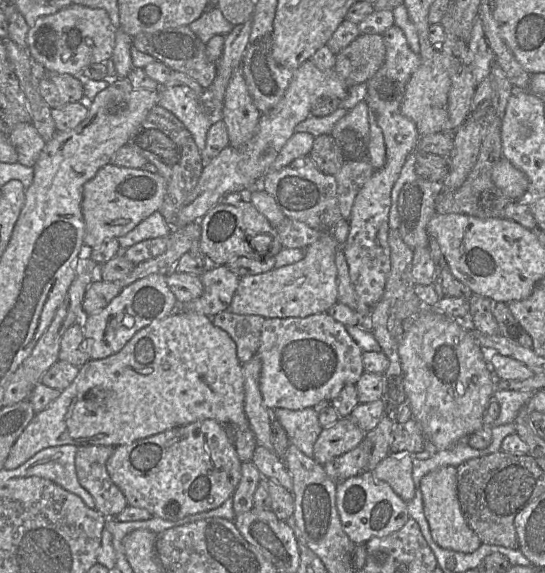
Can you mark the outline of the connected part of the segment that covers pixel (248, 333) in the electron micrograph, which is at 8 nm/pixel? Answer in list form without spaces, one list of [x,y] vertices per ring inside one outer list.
[[[224,310],[214,317],[215,326],[226,331],[236,344],[237,357],[244,364],[258,351],[265,318],[259,315],[239,315]]]

